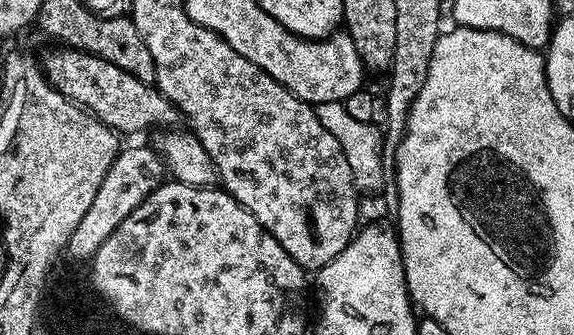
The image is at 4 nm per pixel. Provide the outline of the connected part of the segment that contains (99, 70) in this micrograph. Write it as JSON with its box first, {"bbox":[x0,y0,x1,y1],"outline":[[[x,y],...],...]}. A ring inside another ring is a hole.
{"bbox":[41,46,181,134],"outline":[[[55,46],[52,49],[52,52],[41,56],[41,67],[49,83],[62,96],[69,98],[74,104],[96,116],[106,128],[112,128],[117,134],[124,134],[123,132],[147,132],[150,128],[167,130],[180,123],[181,117],[178,108],[174,108],[159,93],[158,88],[152,86],[146,79],[129,74],[121,66],[96,56],[94,52],[79,52],[76,48],[66,46]]]}

